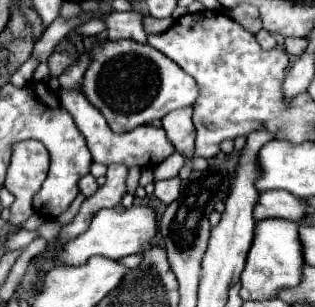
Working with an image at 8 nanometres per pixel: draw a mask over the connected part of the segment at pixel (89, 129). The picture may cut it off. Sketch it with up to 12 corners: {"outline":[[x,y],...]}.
{"outline":[[60,89],[92,159],[156,167],[174,153],[164,129],[116,135],[76,89]]}

